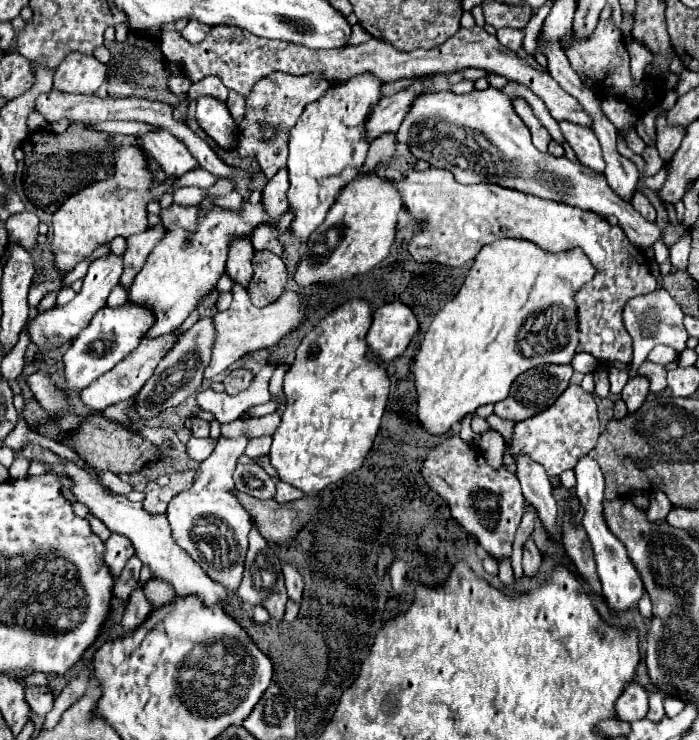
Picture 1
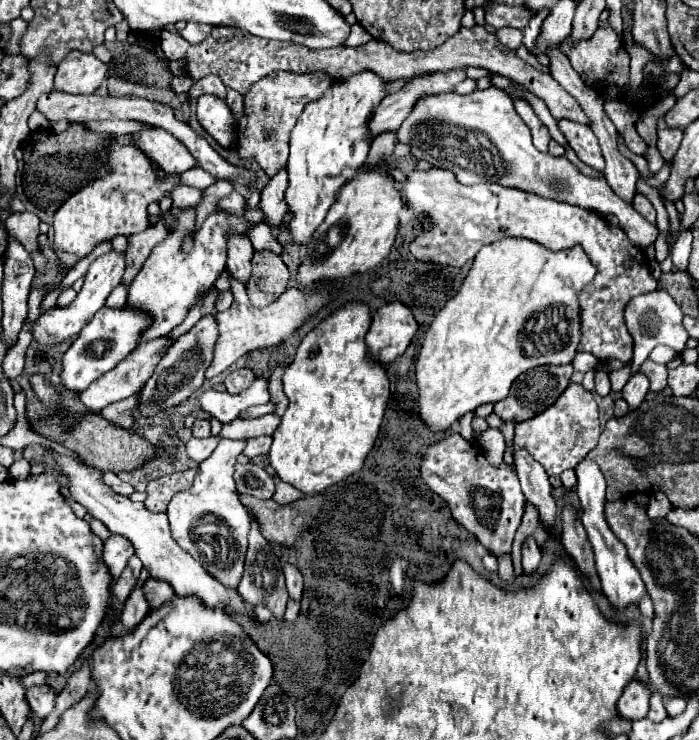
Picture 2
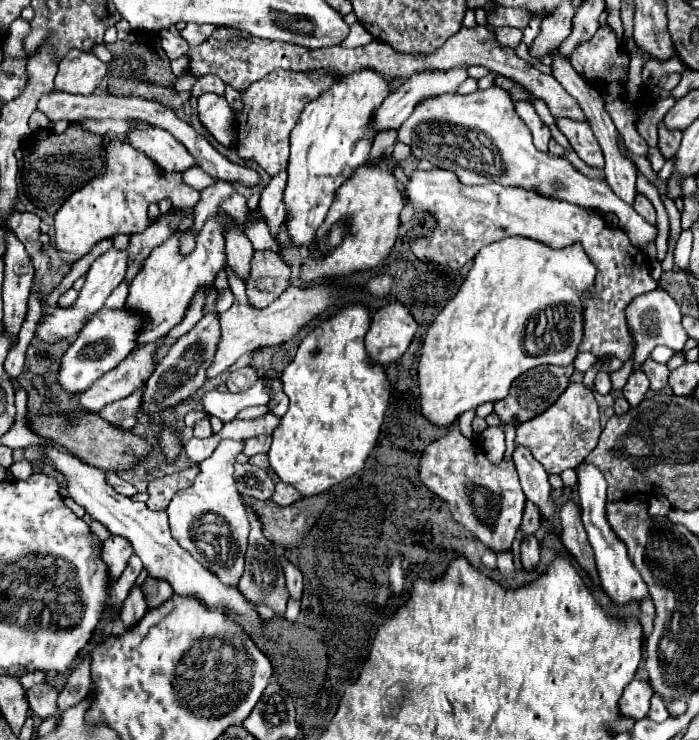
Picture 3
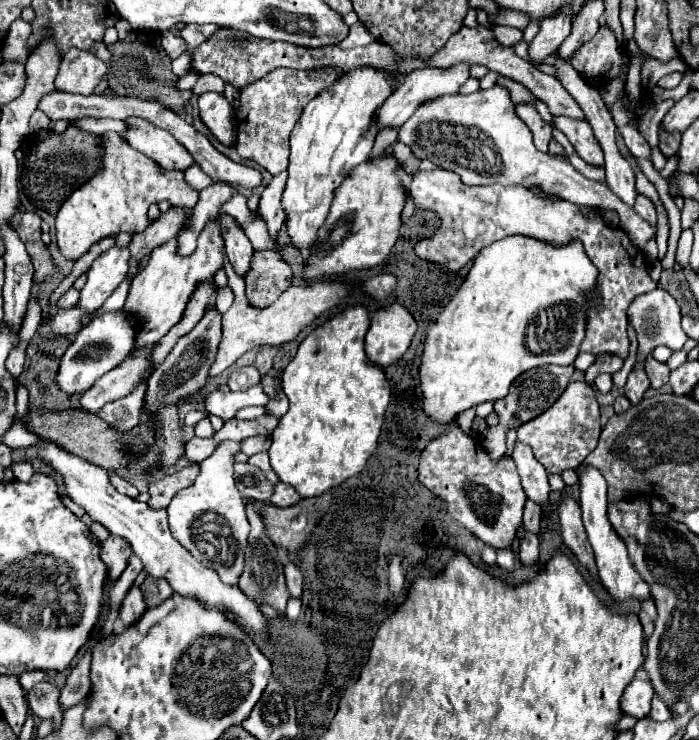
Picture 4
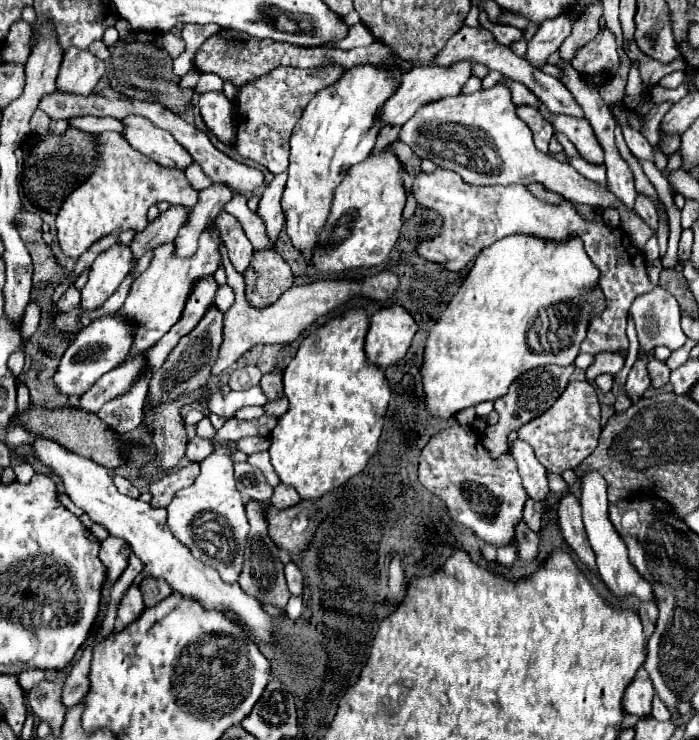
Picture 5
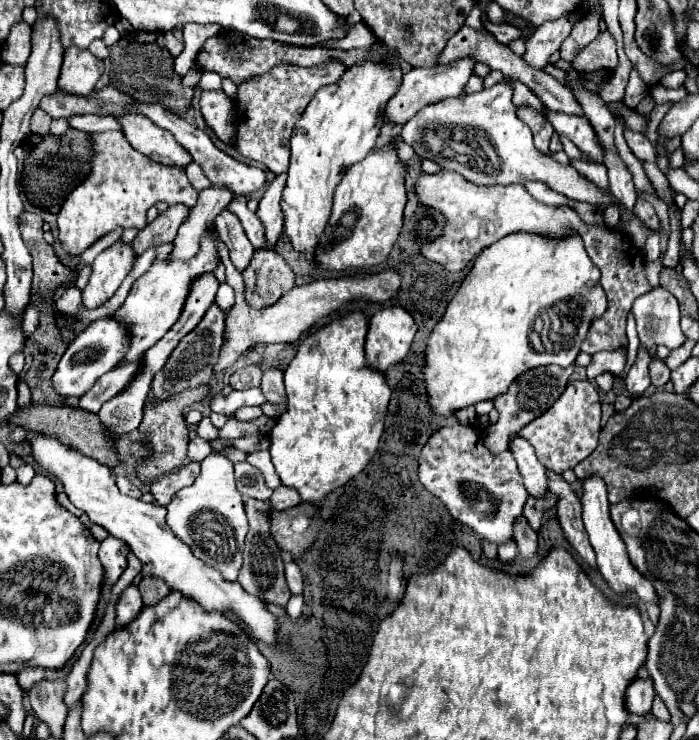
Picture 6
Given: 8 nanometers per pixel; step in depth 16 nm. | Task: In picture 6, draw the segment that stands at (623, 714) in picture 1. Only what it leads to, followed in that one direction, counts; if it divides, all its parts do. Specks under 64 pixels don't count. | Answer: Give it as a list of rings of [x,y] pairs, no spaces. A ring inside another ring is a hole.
[[[638,676],[628,688],[626,688],[626,696],[624,696],[624,706],[630,714],[648,714],[652,708],[652,700],[654,700],[654,688],[652,688],[652,680],[650,678],[642,678]]]

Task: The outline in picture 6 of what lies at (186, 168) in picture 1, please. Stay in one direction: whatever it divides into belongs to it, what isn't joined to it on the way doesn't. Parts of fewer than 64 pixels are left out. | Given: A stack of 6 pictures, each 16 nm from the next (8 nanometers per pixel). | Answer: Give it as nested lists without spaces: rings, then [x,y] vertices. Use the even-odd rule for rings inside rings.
[[[128,114],[118,120],[124,124],[124,136],[132,148],[152,158],[154,162],[178,168],[186,168],[192,162],[192,156],[174,140],[174,136],[168,130],[152,124],[148,118]]]

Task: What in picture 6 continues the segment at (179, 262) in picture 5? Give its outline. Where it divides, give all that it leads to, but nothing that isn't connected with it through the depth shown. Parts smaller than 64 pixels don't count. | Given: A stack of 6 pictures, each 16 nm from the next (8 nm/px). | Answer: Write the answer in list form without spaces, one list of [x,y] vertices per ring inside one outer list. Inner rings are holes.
[[[204,232],[200,238],[200,250],[194,258],[190,260],[174,260],[170,258],[172,244],[164,244],[156,248],[156,258],[152,266],[132,284],[132,290],[124,302],[124,306],[116,312],[116,318],[124,320],[128,324],[130,334],[132,334],[132,344],[130,350],[124,358],[124,362],[138,360],[152,344],[156,344],[180,318],[184,302],[188,298],[190,286],[196,278],[204,274],[212,274],[220,262],[218,250],[216,250],[216,240],[212,238],[210,232]]]

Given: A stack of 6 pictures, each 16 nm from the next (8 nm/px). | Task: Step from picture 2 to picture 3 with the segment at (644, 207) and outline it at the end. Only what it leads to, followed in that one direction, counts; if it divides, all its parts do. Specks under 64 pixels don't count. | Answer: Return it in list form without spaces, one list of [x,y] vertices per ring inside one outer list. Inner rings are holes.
[[[636,194],[636,198],[634,198],[634,210],[636,210],[640,216],[644,216],[650,224],[656,224],[656,212],[654,212],[654,206],[650,204],[650,200],[648,200],[646,196]]]

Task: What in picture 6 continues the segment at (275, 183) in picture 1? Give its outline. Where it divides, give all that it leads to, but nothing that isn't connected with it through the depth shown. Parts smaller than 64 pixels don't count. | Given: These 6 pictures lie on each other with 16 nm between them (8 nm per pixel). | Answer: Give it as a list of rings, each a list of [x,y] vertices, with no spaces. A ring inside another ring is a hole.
[[[278,174],[264,190],[264,196],[260,200],[258,206],[258,218],[264,222],[266,226],[266,238],[268,244],[274,246],[282,228],[284,228],[284,214],[280,208],[280,198],[282,198],[282,190],[286,184],[286,174]]]

